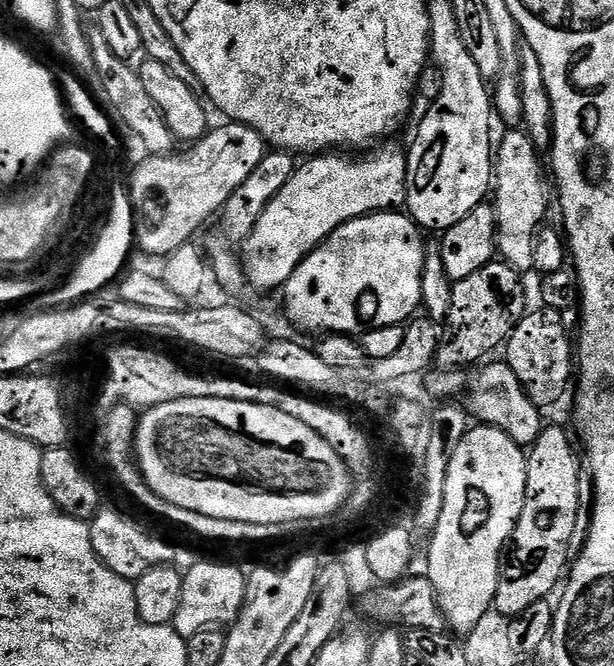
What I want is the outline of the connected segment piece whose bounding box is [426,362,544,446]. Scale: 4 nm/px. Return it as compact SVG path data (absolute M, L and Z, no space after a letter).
M508 363L487 364L469 371L467 373L467 375L469 374L468 380L464 377L465 373L460 370L429 371L426 376L428 392L432 396L456 398L456 395L468 384L466 411L469 417L476 419L477 416L477 421L480 424L489 424L492 428L500 428L506 434L510 434L510 438L514 438L516 444L530 446L539 438L544 424L538 405L524 393L522 382L518 382L518 374L514 374L514 370L510 370Z

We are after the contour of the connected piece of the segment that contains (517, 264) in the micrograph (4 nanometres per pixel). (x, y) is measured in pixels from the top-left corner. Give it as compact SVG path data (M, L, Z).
M508 130L508 133L505 134L504 137L499 137L498 147L494 152L494 196L496 192L496 200L494 199L494 207L496 210L496 250L499 256L499 259L503 261L503 263L511 266L514 271L527 274L527 272L531 273L534 269L534 242L536 241L536 234L540 231L542 225L545 223L544 220L548 216L548 188L550 192L550 184L544 181L544 170L546 174L546 168L540 165L540 156L541 153L538 151L535 144L533 144L531 138L529 138L527 132L523 130Z

